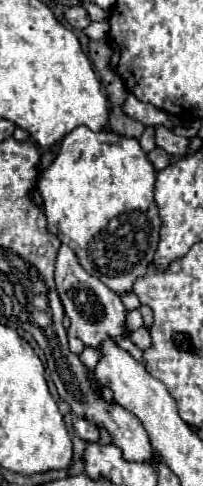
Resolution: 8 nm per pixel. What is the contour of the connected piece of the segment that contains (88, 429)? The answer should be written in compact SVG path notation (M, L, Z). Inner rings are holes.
M76 419L74 421L74 429L76 429L76 435L80 437L80 439L84 439L84 441L98 441L100 439L100 431L98 431L98 427L94 425L94 423L90 423L90 421L86 421L86 419Z

